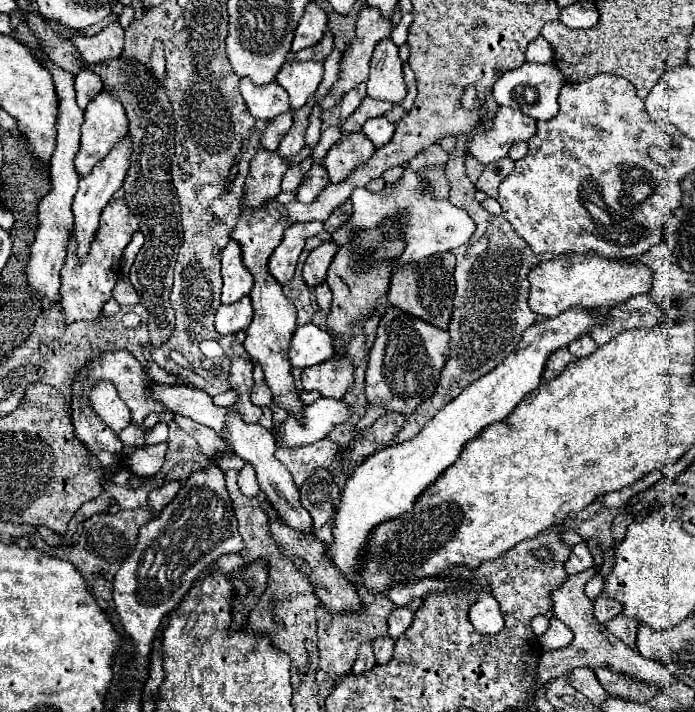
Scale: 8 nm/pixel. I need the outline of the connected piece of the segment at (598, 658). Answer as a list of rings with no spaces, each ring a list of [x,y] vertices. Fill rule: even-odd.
[[[592,566],[590,570],[586,572],[580,572],[580,574],[574,574],[574,576],[568,576],[564,586],[558,588],[556,592],[552,592],[552,600],[554,600],[554,616],[558,620],[562,620],[568,628],[572,628],[574,632],[574,640],[572,644],[564,646],[564,648],[558,648],[558,650],[550,650],[550,656],[546,658],[540,658],[540,664],[538,664],[538,686],[552,680],[552,678],[558,678],[562,676],[564,672],[572,670],[572,668],[578,668],[578,666],[586,666],[586,668],[600,668],[600,666],[610,666],[612,670],[616,672],[622,672],[626,676],[632,676],[632,678],[638,678],[642,682],[648,682],[648,684],[658,684],[658,686],[664,686],[664,684],[670,684],[670,674],[666,672],[666,668],[662,668],[662,664],[654,662],[654,660],[648,660],[648,658],[642,658],[636,650],[628,648],[626,644],[622,644],[616,636],[612,636],[604,624],[600,624],[594,614],[592,614],[592,600],[586,598],[584,594],[584,586],[586,582],[598,572],[596,566]]]

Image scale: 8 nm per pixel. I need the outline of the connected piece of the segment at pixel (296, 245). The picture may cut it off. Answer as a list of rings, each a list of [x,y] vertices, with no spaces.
[[[302,222],[286,228],[280,246],[272,252],[268,260],[268,270],[280,284],[286,284],[292,280],[298,264],[298,256],[304,248],[304,240],[310,236],[316,236],[322,230],[324,230],[322,222]]]

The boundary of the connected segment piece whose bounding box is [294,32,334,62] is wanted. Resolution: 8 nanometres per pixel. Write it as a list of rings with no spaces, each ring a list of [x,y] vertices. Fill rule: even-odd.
[[[326,32],[326,34],[324,34],[324,38],[322,38],[316,46],[306,48],[306,50],[302,50],[302,52],[298,52],[298,54],[294,56],[294,60],[302,60],[302,62],[306,62],[306,60],[324,62],[332,50],[334,50],[334,38],[332,38],[332,34],[330,34],[330,32]]]

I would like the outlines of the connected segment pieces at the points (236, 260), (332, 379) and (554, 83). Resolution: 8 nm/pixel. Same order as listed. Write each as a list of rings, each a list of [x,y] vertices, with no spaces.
[[[230,240],[228,246],[222,250],[222,280],[222,304],[238,302],[252,290],[252,274],[248,274],[246,266],[242,264],[242,250],[236,240]]]
[[[348,356],[330,358],[316,364],[314,368],[302,370],[302,388],[306,392],[320,392],[324,398],[340,400],[344,392],[352,386],[352,362]]]
[[[524,62],[520,68],[508,70],[496,80],[492,94],[500,106],[518,108],[524,114],[532,116],[534,120],[552,120],[558,114],[558,94],[564,86],[564,76],[556,68],[556,64],[532,64]]]

